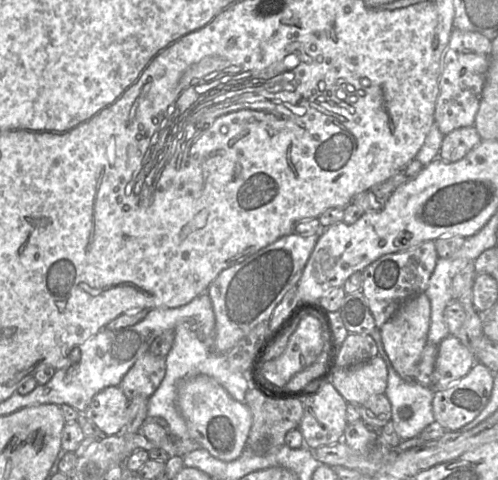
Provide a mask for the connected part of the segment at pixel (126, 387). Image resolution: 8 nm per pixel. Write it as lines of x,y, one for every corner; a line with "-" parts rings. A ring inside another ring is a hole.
145,352
128,370
119,384
127,398
142,395
149,398
166,374
165,357

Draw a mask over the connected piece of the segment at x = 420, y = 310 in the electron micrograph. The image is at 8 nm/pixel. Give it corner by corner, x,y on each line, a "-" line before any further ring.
418,293
402,302
395,314
379,328
389,361
399,376
405,380
414,380
415,367
427,345
430,317
430,300
425,293

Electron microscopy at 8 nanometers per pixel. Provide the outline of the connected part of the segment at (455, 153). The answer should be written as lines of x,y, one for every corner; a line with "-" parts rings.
474,126
459,128
444,136
438,158
445,162
458,161
481,142

